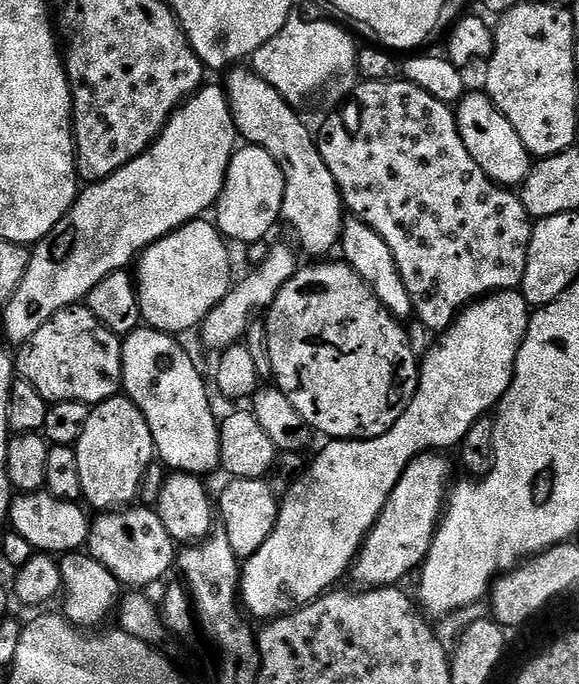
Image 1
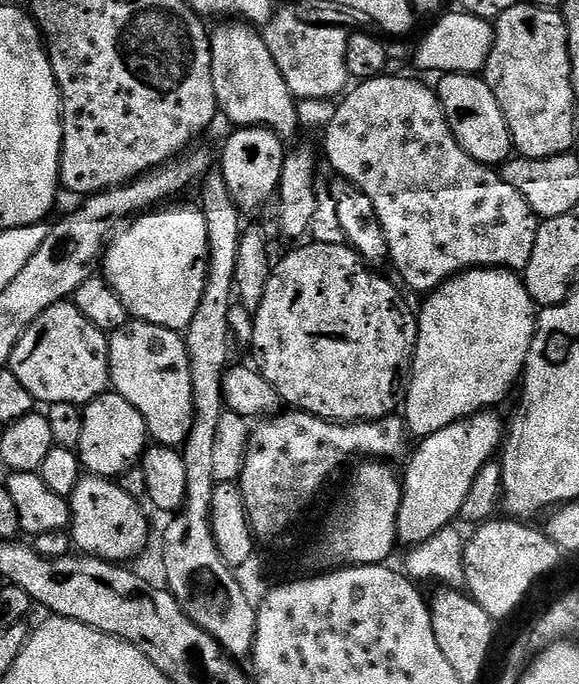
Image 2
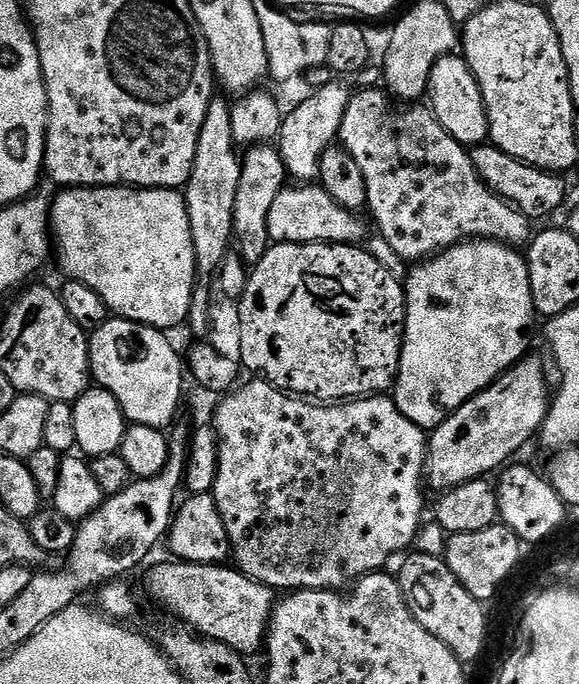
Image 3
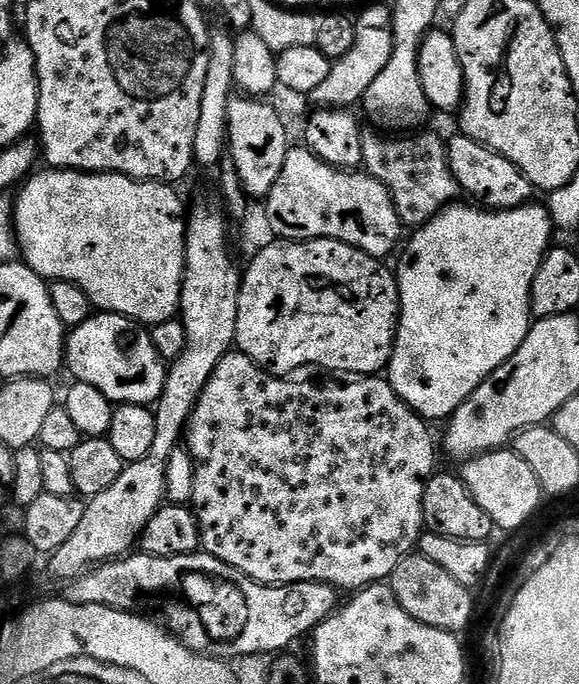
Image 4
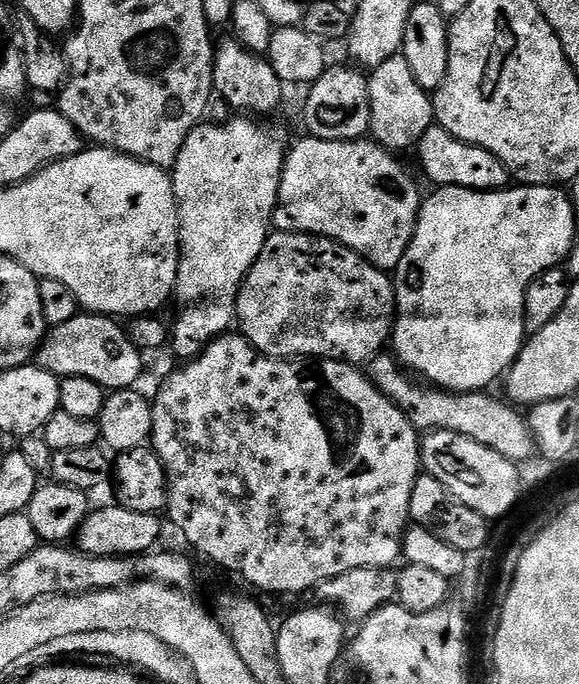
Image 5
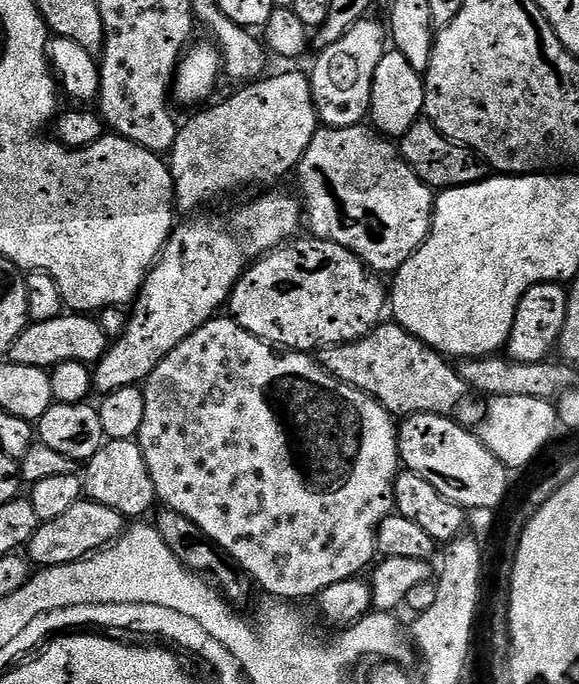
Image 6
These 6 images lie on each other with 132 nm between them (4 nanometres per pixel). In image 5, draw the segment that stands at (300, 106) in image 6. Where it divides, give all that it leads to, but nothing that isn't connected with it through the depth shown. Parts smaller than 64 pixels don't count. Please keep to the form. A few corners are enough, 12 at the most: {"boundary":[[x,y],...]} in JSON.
{"boundary":[[197,124],[170,169],[180,362],[237,323],[290,139]]}

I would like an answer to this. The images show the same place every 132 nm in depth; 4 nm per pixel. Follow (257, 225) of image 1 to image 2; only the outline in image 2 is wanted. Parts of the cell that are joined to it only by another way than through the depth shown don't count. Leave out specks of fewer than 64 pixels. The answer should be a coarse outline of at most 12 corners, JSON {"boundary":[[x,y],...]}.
{"boundary":[[236,128],[218,170],[241,213],[277,195],[285,141]]}

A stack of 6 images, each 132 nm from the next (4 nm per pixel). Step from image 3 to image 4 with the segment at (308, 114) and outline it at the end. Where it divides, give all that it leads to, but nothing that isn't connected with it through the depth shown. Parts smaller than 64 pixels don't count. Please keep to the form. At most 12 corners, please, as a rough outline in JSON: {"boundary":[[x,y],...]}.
{"boundary":[[391,7],[355,17],[354,46],[310,94],[351,109],[394,54]]}

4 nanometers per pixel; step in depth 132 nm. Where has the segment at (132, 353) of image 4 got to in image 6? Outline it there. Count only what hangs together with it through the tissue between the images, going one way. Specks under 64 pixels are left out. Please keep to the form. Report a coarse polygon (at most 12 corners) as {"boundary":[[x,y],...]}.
{"boundary":[[99,319],[29,323],[7,359],[51,370],[96,365],[110,341]]}

